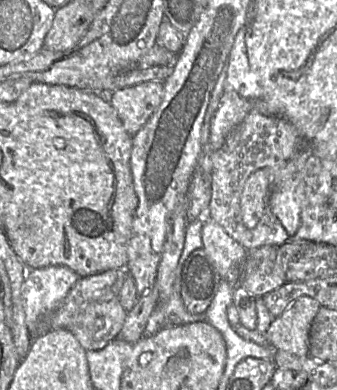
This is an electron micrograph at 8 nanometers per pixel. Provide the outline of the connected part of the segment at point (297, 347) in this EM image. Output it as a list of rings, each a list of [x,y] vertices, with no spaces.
[[[298,298],[265,332],[269,346],[296,356],[309,356],[310,327],[320,307],[314,298]]]

